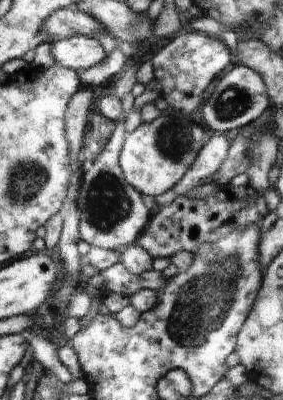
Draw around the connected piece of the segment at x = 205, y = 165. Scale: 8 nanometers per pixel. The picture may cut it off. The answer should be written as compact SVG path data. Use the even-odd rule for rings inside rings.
M211 135L186 175L172 189L176 196L185 196L193 187L199 187L207 177L221 167L230 147L230 136Z

